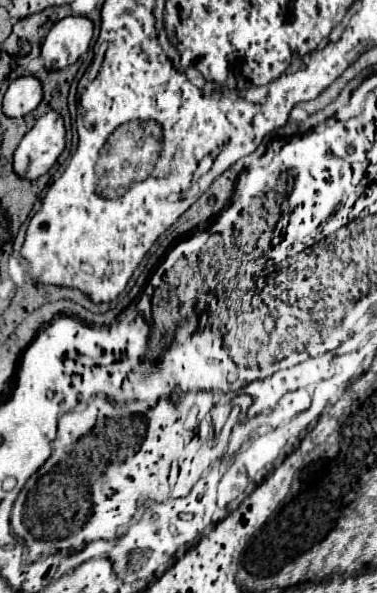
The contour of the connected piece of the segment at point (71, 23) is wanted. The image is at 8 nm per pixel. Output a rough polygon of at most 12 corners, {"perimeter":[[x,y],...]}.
{"perimeter":[[60,19],[44,39],[46,69],[64,69],[88,51],[94,23]]}

